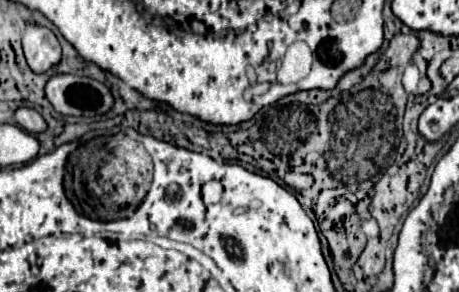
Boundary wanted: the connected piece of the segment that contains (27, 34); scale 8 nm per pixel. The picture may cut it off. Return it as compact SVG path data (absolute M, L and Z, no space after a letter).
M25 24L23 30L23 52L27 66L35 74L43 74L61 60L61 46L49 28Z

